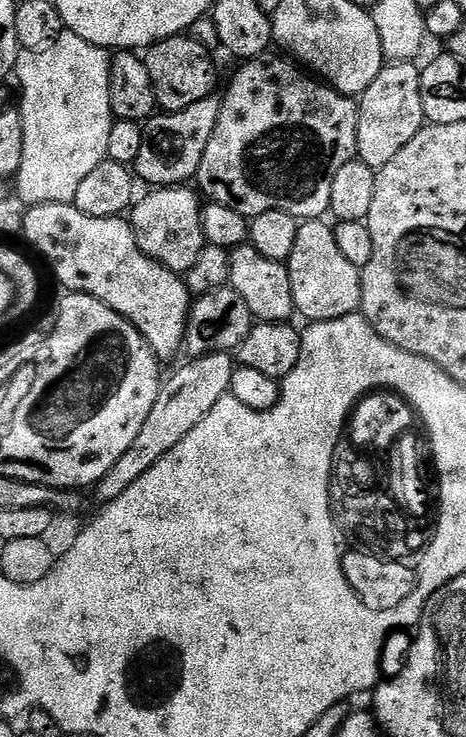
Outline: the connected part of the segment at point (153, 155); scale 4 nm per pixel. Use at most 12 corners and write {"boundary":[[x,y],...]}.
{"boundary":[[211,94],[146,124],[135,175],[191,181],[214,134]]}

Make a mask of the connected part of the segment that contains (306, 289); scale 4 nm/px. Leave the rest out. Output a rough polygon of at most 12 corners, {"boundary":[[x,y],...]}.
{"boundary":[[324,218],[303,221],[286,261],[308,322],[351,316],[361,269]]}

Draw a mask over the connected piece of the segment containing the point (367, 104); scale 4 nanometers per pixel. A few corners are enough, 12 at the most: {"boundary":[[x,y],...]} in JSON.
{"boundary":[[388,62],[358,97],[356,155],[379,170],[426,121],[420,68]]}

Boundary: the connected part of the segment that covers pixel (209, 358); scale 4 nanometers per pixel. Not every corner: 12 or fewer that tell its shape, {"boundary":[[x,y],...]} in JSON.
{"boundary":[[229,353],[161,383],[130,450],[94,493],[108,504],[170,454],[229,395]]}

